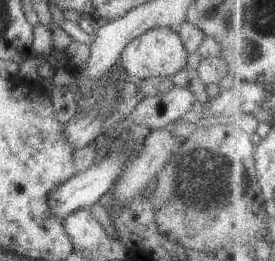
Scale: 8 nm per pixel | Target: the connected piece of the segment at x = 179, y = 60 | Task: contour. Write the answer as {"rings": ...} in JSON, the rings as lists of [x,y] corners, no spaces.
{"rings":[[[169,27],[146,30],[126,44],[118,61],[123,71],[135,81],[149,77],[171,77],[186,65],[187,51],[180,36]]]}

